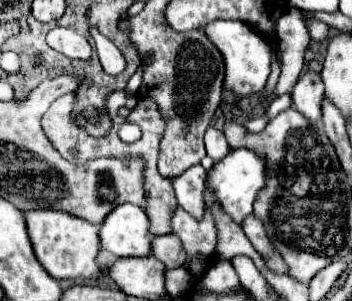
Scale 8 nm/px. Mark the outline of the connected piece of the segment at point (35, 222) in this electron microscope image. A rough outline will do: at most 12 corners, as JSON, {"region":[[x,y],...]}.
{"region":[[24,211],[54,279],[96,279],[98,225],[66,211]]}

